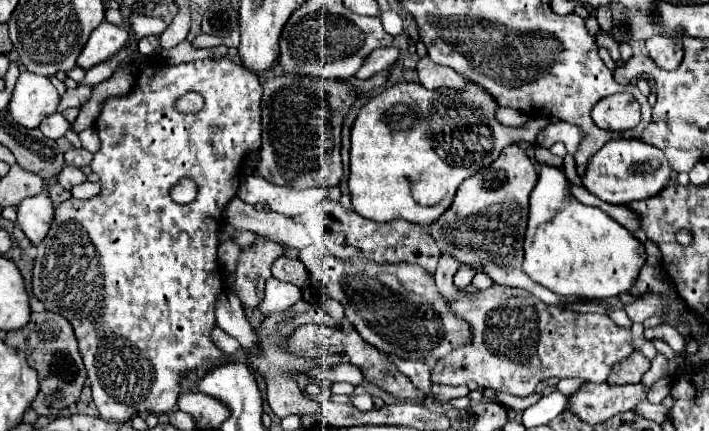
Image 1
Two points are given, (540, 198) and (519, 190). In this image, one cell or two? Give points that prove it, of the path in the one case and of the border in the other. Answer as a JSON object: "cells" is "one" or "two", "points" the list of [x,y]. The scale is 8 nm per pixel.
{"cells":"two","points":[[540,167],[536,187],[530,194],[529,218],[523,245],[524,261],[522,262],[522,270],[530,277]]}

